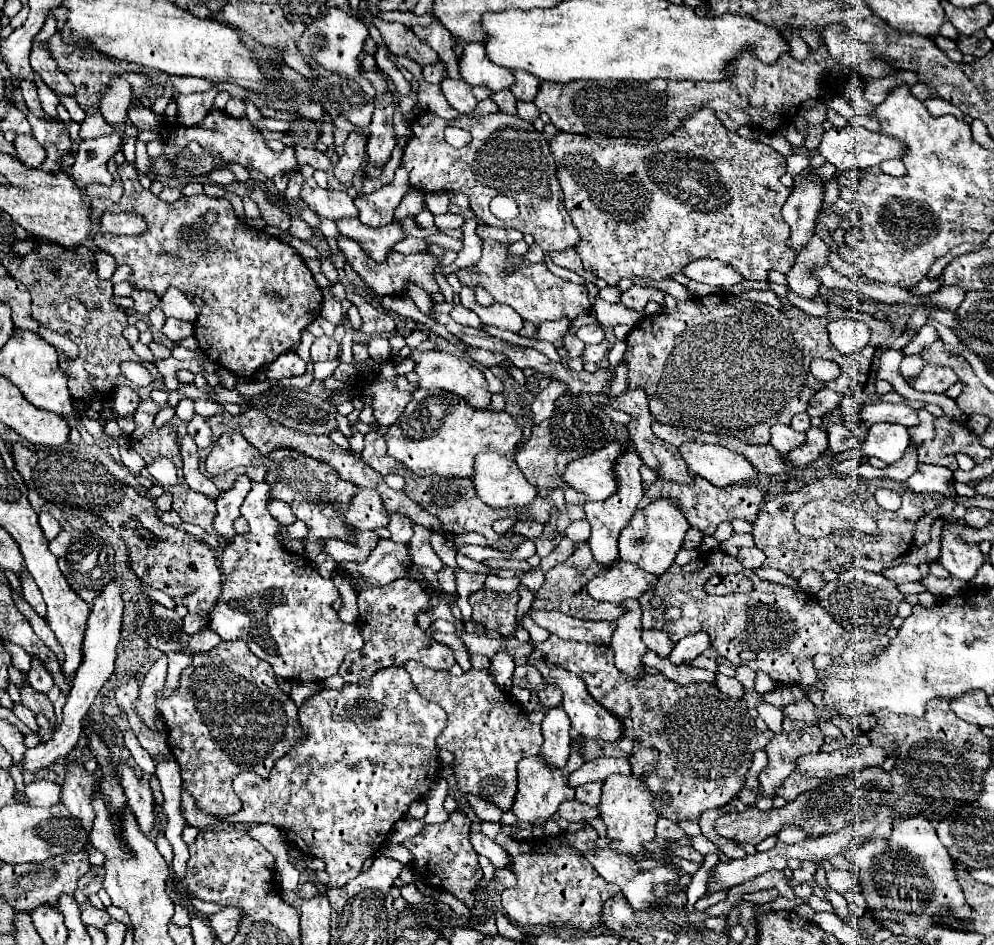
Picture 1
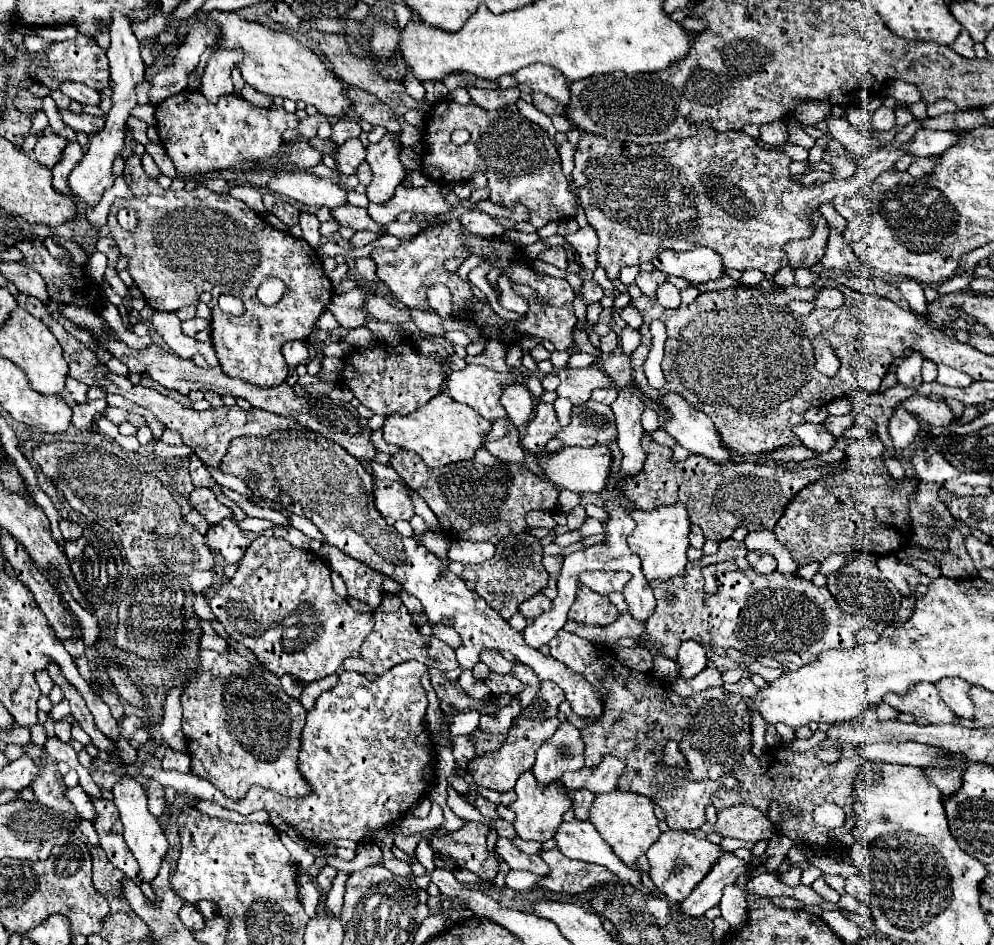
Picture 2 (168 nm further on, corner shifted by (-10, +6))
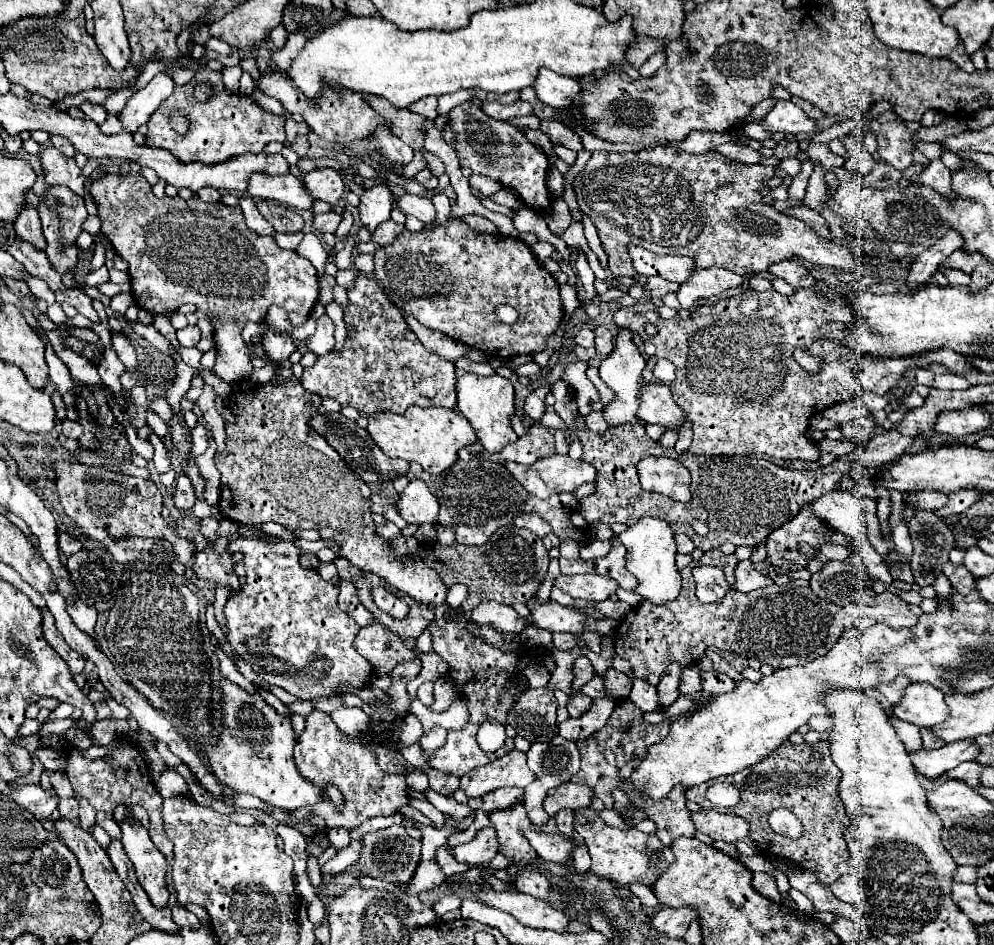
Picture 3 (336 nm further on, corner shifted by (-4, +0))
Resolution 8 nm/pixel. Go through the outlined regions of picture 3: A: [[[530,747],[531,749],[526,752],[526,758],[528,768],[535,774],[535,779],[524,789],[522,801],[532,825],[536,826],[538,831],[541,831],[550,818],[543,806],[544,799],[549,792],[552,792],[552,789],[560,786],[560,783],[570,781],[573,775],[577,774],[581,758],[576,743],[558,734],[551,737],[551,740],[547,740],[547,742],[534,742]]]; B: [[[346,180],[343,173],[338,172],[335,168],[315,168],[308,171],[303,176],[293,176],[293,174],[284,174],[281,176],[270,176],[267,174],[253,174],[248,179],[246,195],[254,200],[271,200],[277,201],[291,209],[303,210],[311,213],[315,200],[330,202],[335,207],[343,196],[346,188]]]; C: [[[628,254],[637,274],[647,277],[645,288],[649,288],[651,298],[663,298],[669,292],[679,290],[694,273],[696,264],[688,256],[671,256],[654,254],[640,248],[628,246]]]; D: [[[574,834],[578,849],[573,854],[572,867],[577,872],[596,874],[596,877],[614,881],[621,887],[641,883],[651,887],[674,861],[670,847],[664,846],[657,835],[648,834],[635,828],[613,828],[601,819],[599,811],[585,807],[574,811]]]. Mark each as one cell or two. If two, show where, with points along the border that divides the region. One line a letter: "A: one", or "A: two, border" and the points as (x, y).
A: one
B: two, border (303, 176), (303, 185), (306, 191), (315, 199)
C: two, border (647, 277), (656, 275), (676, 282), (679, 285)
D: two, border (574, 831), (579, 834), (586, 846), (589, 854), (590, 870)

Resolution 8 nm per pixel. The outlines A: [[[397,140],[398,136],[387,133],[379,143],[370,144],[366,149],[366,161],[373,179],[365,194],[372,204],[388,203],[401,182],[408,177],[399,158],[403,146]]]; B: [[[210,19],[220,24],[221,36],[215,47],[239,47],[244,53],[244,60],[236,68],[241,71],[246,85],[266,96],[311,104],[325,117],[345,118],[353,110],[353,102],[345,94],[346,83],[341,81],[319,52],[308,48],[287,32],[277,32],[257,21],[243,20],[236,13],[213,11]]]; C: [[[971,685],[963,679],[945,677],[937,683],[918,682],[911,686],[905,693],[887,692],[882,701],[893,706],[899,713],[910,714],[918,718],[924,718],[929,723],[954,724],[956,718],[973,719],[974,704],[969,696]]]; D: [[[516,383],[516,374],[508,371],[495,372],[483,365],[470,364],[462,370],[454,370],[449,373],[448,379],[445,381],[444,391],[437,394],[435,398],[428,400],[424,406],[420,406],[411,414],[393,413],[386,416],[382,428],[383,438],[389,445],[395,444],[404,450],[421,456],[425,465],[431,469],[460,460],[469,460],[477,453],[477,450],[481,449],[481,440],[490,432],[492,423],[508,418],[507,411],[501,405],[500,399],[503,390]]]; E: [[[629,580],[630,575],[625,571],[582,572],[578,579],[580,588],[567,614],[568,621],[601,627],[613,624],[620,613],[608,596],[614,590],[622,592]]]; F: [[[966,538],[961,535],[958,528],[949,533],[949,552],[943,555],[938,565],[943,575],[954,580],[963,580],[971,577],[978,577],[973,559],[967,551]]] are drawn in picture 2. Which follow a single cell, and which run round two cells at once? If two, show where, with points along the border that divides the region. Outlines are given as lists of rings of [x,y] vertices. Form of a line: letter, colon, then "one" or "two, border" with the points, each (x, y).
A: one
B: one
C: two, border (935, 684), (934, 686), (942, 701), (957, 716)
D: two, border (444, 392), (457, 401), (472, 407), (482, 417), (492, 422)
E: two, border (580, 587), (589, 587), (607, 597)
F: one

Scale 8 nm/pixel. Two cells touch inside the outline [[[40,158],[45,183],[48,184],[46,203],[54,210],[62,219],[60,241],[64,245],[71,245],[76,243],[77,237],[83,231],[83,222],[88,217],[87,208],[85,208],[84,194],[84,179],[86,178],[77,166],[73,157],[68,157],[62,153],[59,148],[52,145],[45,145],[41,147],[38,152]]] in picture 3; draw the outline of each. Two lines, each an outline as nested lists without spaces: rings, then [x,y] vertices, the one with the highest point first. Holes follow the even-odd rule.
[[[45,145],[38,152],[38,158],[40,158],[42,167],[40,172],[43,173],[48,186],[67,186],[73,193],[83,197],[83,184],[86,177],[73,157],[66,156],[55,146]]]
[[[63,185],[48,186],[47,205],[62,219],[60,241],[64,245],[76,243],[83,231],[83,222],[88,217],[85,200]]]

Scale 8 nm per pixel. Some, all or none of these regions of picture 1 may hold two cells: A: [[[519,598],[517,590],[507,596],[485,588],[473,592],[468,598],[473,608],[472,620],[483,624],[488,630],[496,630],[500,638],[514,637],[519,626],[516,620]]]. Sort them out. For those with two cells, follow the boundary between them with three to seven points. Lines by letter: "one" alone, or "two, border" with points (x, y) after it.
A: one

